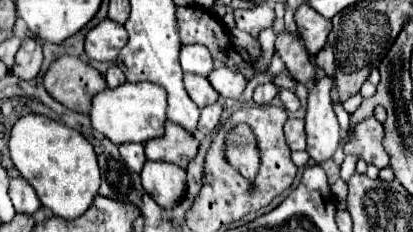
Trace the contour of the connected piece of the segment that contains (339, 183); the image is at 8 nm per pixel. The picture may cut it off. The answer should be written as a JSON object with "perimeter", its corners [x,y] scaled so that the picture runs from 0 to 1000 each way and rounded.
{"perimeter":[[[814,776],[809,793],[804,793],[804,836],[809,836],[809,853],[814,853],[814,879],[818,879],[818,897],[838,897],[838,836],[843,836],[843,802],[838,802],[838,784],[833,776]]]}

